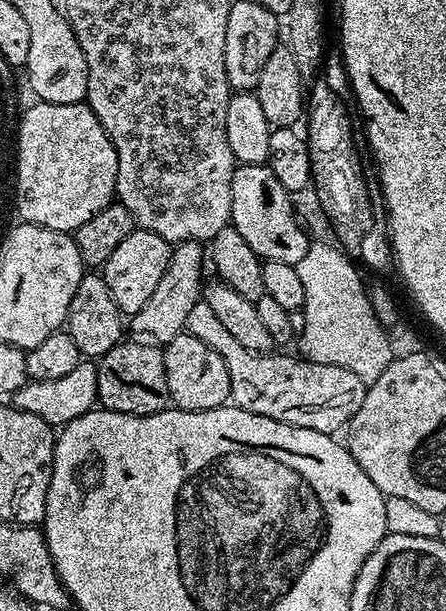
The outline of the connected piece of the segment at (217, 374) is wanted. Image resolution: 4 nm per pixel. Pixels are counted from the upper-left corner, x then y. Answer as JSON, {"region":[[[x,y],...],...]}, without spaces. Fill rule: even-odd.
{"region":[[[180,334],[165,344],[164,373],[168,377],[168,393],[171,404],[179,411],[207,411],[227,406],[230,399],[230,378],[224,357],[216,353],[204,341],[188,334]]]}

